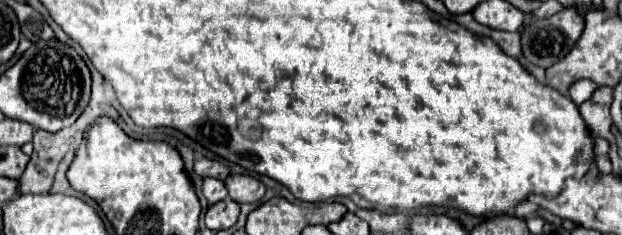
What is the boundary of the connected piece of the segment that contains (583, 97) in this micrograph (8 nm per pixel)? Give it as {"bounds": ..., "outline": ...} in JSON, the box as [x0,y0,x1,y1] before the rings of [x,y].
{"bounds":[568,80,596,104],"outline":[[[578,80],[578,82],[574,82],[574,84],[568,88],[568,96],[570,96],[576,104],[582,104],[582,102],[586,102],[586,100],[592,96],[594,90],[596,90],[596,84],[594,84],[592,80]]]}

